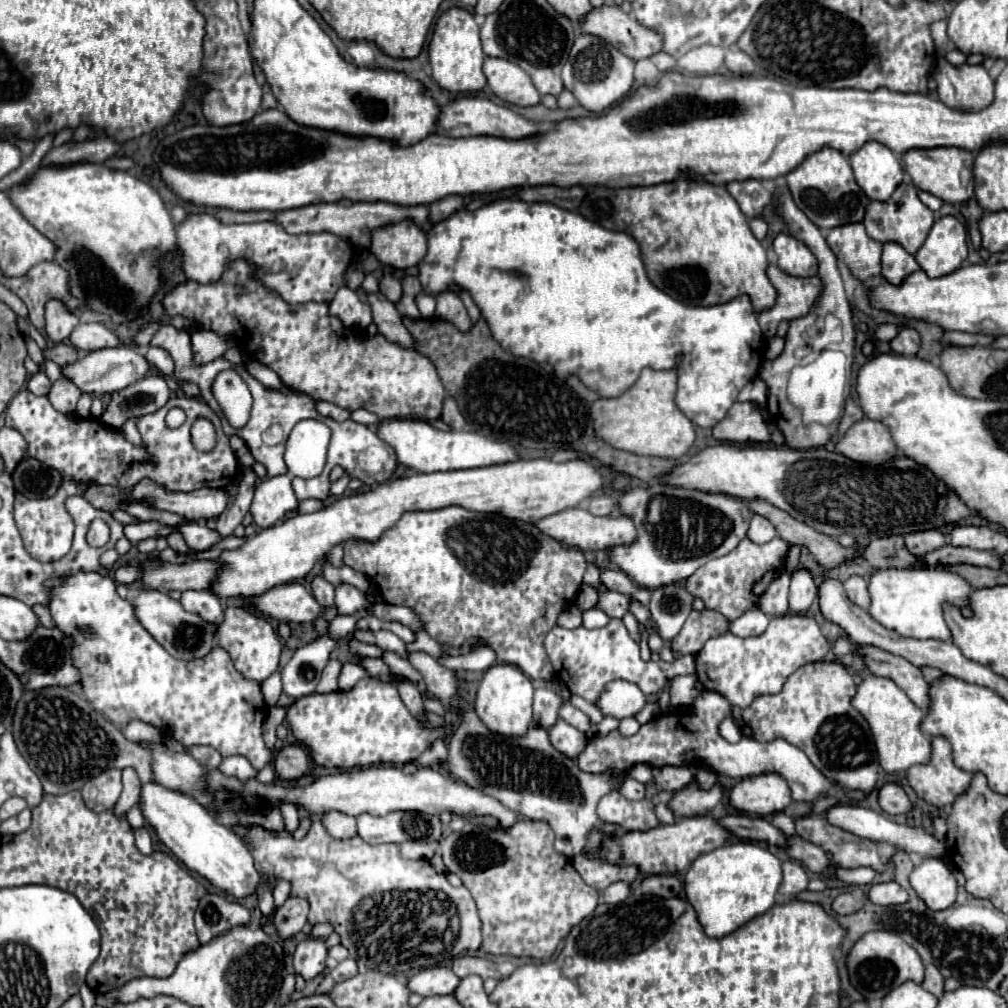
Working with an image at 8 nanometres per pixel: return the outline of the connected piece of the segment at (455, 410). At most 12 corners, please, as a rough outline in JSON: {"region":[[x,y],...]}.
{"region":[[453,397],[445,399],[441,419],[451,429],[463,429],[465,419]]}

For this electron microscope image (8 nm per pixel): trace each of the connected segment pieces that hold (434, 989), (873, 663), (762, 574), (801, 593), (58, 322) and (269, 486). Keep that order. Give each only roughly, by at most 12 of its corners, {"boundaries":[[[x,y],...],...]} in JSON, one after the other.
{"boundaries":[[[427,967],[407,987],[421,997],[449,995],[461,979],[447,967]],[[863,647],[867,669],[893,679],[919,709],[929,711],[931,683],[899,655]],[[743,539],[687,581],[729,621],[757,607],[787,543]],[[809,571],[791,575],[789,609],[805,613],[817,597]],[[59,299],[45,305],[49,339],[61,343],[71,335],[79,317]],[[287,475],[255,489],[255,523],[273,527],[297,507]]]}

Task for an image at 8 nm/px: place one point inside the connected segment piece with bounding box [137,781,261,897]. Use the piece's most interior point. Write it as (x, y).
(204, 845)

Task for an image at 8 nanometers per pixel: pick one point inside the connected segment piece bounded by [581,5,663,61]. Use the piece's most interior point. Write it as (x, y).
(622, 30)

